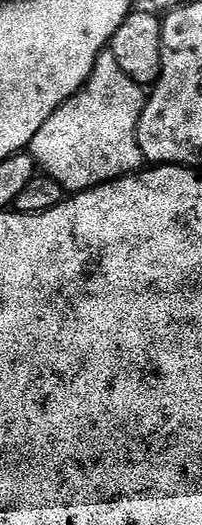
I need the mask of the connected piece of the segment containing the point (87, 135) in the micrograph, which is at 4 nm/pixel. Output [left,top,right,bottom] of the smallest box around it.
[28,51,146,195]

